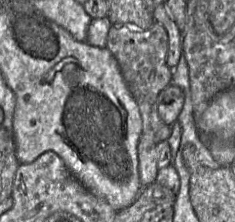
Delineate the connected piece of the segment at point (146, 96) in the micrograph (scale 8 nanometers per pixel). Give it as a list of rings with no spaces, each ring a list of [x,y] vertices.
[[[157,22],[147,30],[112,25],[107,35],[106,49],[115,57],[122,77],[138,105],[142,119],[142,134],[155,144],[167,141],[171,134],[171,126],[161,120],[157,110],[159,94],[172,81],[173,69],[166,64],[168,51],[166,30]]]

